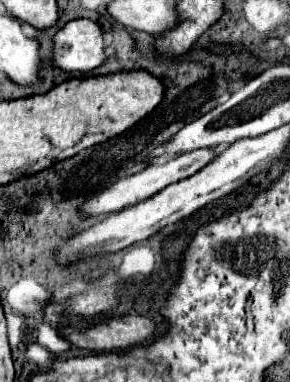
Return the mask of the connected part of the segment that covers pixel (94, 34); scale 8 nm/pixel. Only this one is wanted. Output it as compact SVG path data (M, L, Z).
M87 18L71 20L55 34L53 64L67 72L89 72L107 60L103 28Z

